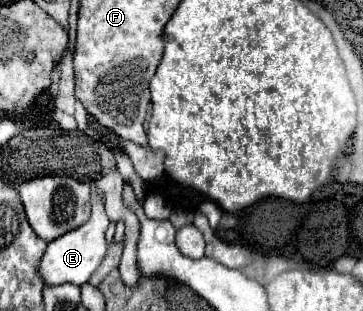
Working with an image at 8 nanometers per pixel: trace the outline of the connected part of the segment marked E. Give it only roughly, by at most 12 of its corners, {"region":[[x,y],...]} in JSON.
{"region":[[91,190],[87,224],[47,244],[45,284],[83,286],[101,264],[109,218]]}

